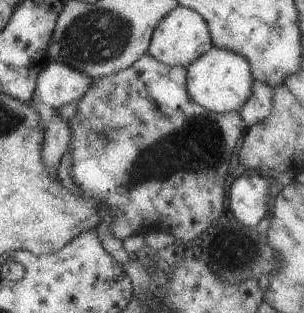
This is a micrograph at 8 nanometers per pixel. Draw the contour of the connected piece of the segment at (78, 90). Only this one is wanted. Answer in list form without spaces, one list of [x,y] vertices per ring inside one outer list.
[[[49,62],[35,80],[33,96],[37,104],[56,110],[63,104],[79,101],[91,82],[93,79],[83,76],[83,72],[67,68],[61,62]]]

